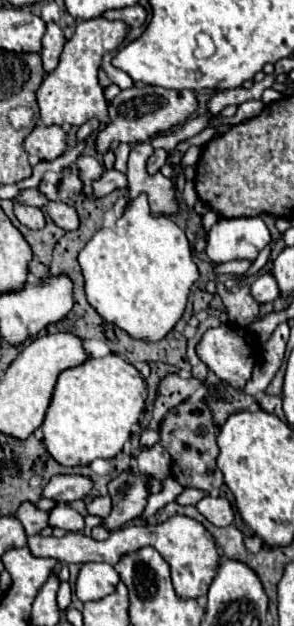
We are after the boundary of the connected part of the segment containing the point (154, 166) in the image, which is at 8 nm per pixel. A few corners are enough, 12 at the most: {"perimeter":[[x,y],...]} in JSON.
{"perimeter":[[155,149],[147,161],[147,173],[155,175],[167,159],[167,151]]}

